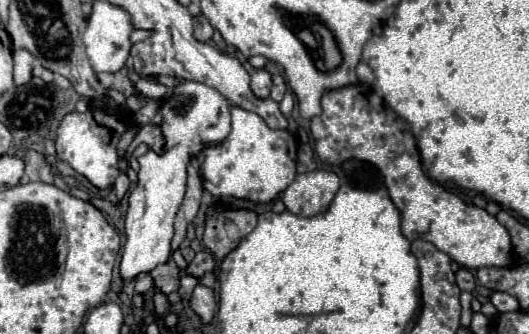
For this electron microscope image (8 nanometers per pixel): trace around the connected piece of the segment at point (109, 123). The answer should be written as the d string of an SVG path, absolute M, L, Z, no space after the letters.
M88 109L86 113L68 113L62 119L62 125L58 127L56 137L56 153L58 159L70 163L72 169L76 169L80 175L88 177L92 185L98 189L106 189L114 183L116 175L120 171L126 171L126 159L120 161L116 155L116 145L122 133L132 125L132 121L126 121L118 115L104 113L100 109Z

